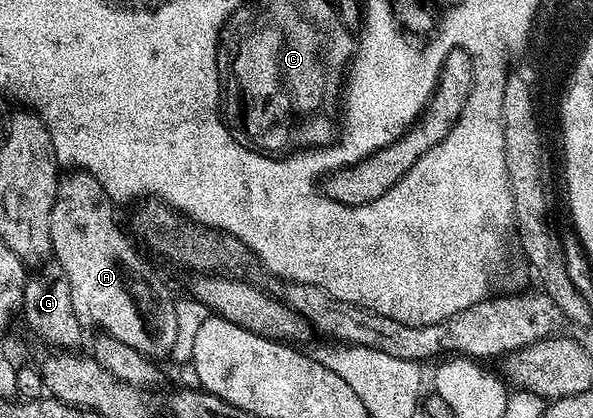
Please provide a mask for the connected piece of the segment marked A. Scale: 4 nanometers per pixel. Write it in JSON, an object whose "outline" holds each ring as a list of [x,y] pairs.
{"outline":[[[82,170],[68,171],[59,181],[59,193],[55,196],[49,222],[53,260],[63,267],[63,273],[69,278],[69,286],[73,290],[73,310],[80,322],[87,326],[96,324],[100,333],[132,347],[150,361],[159,362],[162,356],[170,357],[175,339],[181,335],[181,330],[173,330],[173,326],[181,326],[181,323],[171,320],[165,302],[161,300],[163,294],[159,292],[159,287],[165,283],[164,277],[158,276],[139,257],[138,250],[131,245],[132,237],[123,233],[115,217],[115,208],[109,194],[105,194],[101,184],[89,173]]]}

